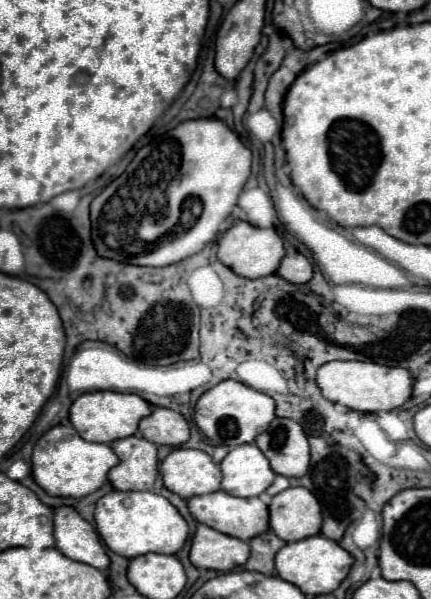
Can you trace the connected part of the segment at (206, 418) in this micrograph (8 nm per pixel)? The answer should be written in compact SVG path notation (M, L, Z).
M228 379L218 383L198 399L194 407L194 421L200 427L200 431L210 439L212 445L238 447L244 443L254 443L258 435L268 431L270 423L276 419L274 411L276 403L270 395L250 389L240 381Z

